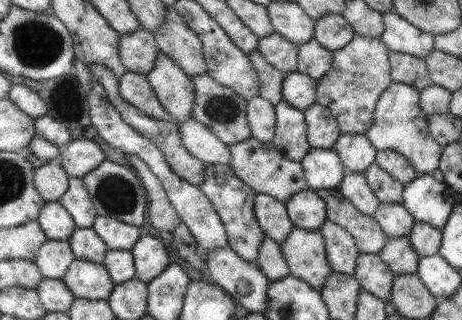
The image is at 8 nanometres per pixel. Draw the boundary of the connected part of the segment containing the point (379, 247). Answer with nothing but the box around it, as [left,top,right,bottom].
[315,187,391,255]

